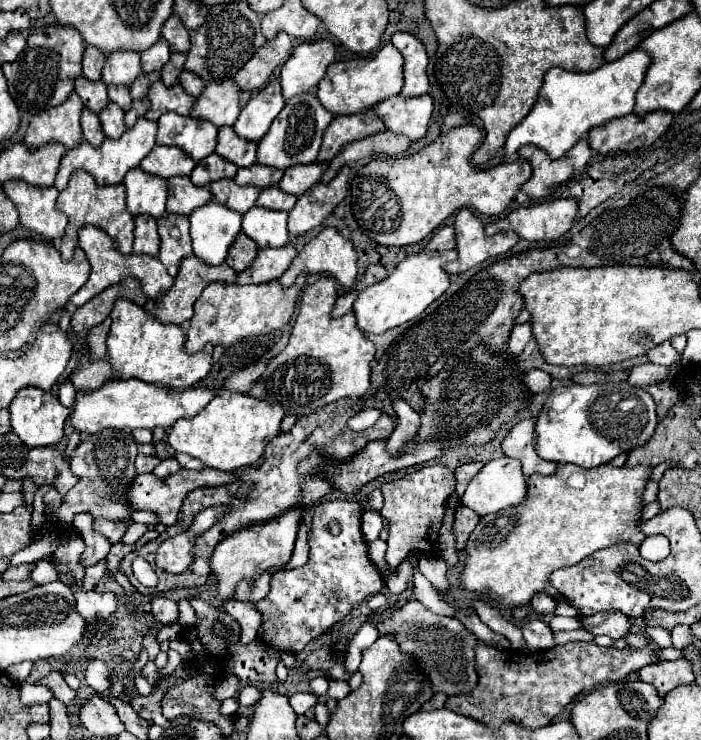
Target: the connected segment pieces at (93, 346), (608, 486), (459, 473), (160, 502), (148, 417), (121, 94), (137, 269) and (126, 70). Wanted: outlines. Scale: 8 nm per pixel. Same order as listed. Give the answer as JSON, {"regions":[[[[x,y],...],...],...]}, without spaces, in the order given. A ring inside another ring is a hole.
{"regions":[[[[110,319],[102,321],[100,325],[96,325],[96,327],[92,327],[88,331],[86,343],[88,343],[88,351],[90,351],[90,359],[92,361],[98,361],[98,359],[106,357],[106,337],[108,337],[108,331],[110,331]]],[[[610,463],[596,469],[582,469],[574,465],[558,465],[550,477],[532,475],[528,477],[526,499],[518,507],[510,507],[498,515],[486,515],[470,535],[466,543],[466,567],[462,571],[464,589],[498,605],[520,607],[530,603],[538,591],[550,593],[548,575],[556,569],[570,567],[586,559],[598,549],[606,549],[618,543],[640,545],[646,535],[640,529],[642,493],[650,481],[652,467],[614,467]]],[[[468,463],[468,465],[462,465],[462,467],[458,467],[458,469],[454,471],[456,481],[458,481],[458,487],[456,487],[458,497],[462,497],[462,495],[464,495],[466,485],[468,485],[468,483],[470,483],[470,479],[472,479],[480,469],[482,469],[482,465],[484,465],[484,463]]],[[[208,467],[202,471],[190,471],[190,469],[180,469],[178,473],[166,477],[166,479],[158,479],[152,473],[144,473],[144,475],[136,475],[134,483],[128,487],[126,491],[126,503],[130,503],[130,507],[134,507],[134,511],[140,509],[148,509],[160,515],[160,523],[164,525],[174,525],[178,519],[178,511],[182,507],[184,497],[200,487],[222,487],[224,483],[232,483],[236,473],[224,473],[224,471],[210,471]]],[[[108,379],[102,387],[94,391],[78,391],[74,401],[74,411],[70,415],[70,425],[80,433],[94,433],[106,427],[112,429],[154,429],[172,427],[180,417],[192,419],[210,401],[214,393],[210,389],[192,387],[186,391],[166,391],[166,387],[154,387],[152,383],[142,383],[142,379]]],[[[108,87],[108,97],[112,103],[120,105],[124,111],[128,111],[132,105],[132,97],[130,97],[128,87]]],[[[94,225],[82,227],[82,231],[80,231],[80,241],[78,241],[78,243],[80,243],[80,247],[84,249],[84,253],[86,253],[90,265],[92,265],[92,271],[90,271],[90,279],[86,281],[86,285],[80,287],[80,289],[70,297],[70,303],[76,305],[76,307],[84,305],[84,303],[90,301],[92,297],[96,297],[100,291],[104,291],[106,287],[114,285],[114,283],[118,283],[118,281],[124,279],[124,277],[138,277],[140,283],[142,283],[144,293],[146,293],[150,299],[154,299],[154,297],[160,295],[160,293],[166,293],[166,291],[172,287],[172,283],[174,283],[174,277],[168,275],[166,267],[162,267],[162,263],[160,263],[156,257],[134,255],[134,253],[122,255],[122,253],[112,245],[110,235],[106,235],[106,231],[102,231],[100,227],[98,227],[98,229],[96,229]]],[[[112,51],[106,57],[102,69],[102,81],[106,85],[132,85],[140,75],[140,55],[134,51]]]]}

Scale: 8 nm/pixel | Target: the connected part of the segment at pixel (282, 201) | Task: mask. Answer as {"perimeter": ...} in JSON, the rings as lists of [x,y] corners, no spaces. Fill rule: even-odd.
{"perimeter":[[[266,187],[266,191],[262,191],[258,197],[258,205],[276,209],[276,211],[290,211],[294,207],[296,199],[298,199],[296,195],[284,195],[284,191],[280,187]]]}

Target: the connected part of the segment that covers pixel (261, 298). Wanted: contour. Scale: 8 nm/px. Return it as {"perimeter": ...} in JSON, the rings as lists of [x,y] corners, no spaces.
{"perimeter":[[[300,273],[296,283],[288,289],[282,287],[278,279],[274,283],[262,283],[262,285],[238,285],[238,283],[210,283],[200,299],[196,301],[194,307],[194,317],[190,319],[190,329],[188,329],[188,341],[186,341],[186,351],[196,353],[200,351],[206,343],[212,345],[222,345],[222,347],[232,347],[234,343],[240,343],[244,339],[252,339],[258,335],[272,333],[280,327],[284,327],[290,317],[294,315],[298,295],[306,283],[308,273]]]}

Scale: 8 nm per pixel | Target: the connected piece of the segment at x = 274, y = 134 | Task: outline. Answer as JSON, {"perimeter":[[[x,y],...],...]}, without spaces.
{"perimeter":[[[310,91],[310,95],[296,95],[294,99],[288,99],[278,119],[274,119],[270,131],[266,133],[266,139],[260,139],[258,143],[258,163],[284,171],[292,165],[306,165],[316,161],[322,133],[330,125],[330,121],[332,115],[322,107],[322,103],[318,103],[316,91]]]}

